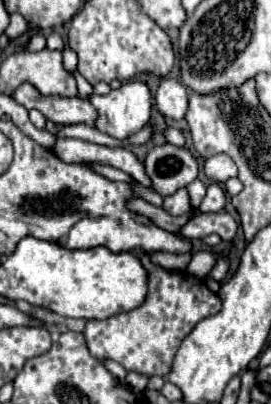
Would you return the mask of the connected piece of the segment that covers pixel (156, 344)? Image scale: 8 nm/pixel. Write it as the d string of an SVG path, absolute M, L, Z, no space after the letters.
M141 255L145 269L149 271L149 293L141 307L113 315L103 321L87 321L83 331L87 341L89 329L89 351L97 359L111 359L121 363L125 369L141 373L141 375L159 375L167 377L173 365L173 357L181 345L181 341L191 333L197 321L211 317L221 309L221 299L213 293L203 279L189 277L185 273L165 271L149 261L147 255Z

